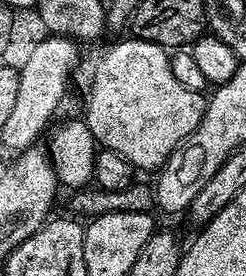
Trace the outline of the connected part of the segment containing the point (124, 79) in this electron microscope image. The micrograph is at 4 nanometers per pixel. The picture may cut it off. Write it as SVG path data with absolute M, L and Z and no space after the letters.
M128 36L124 42L109 47L103 59L96 64L85 121L89 132L93 132L96 143L102 149L125 156L125 160L129 160L140 171L155 172L167 163L171 153L180 149L183 141L199 127L206 107L207 98L200 91L187 90L185 84L177 84L177 76L173 76L171 60L164 47Z

